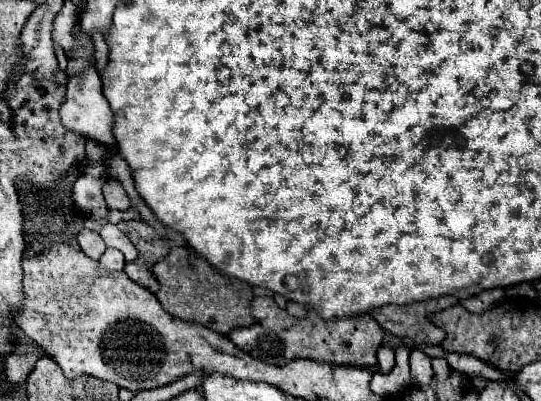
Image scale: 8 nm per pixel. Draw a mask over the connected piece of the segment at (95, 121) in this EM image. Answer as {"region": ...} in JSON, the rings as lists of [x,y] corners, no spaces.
{"region":[[[88,66],[86,70],[82,70],[80,76],[70,76],[68,84],[66,84],[66,102],[60,106],[60,120],[64,124],[64,128],[88,138],[88,140],[96,140],[104,146],[114,146],[114,134],[112,134],[112,124],[114,124],[114,115],[110,106],[102,93],[102,80],[94,68]]]}

